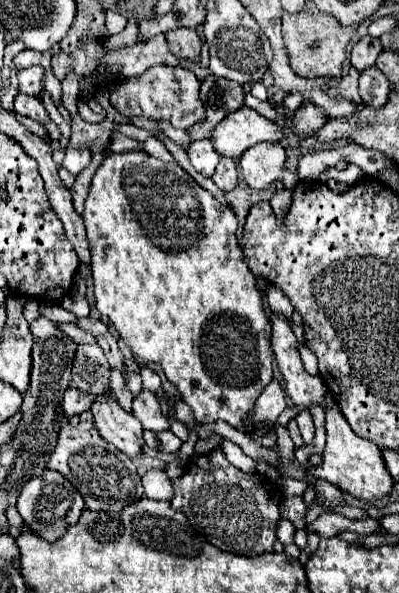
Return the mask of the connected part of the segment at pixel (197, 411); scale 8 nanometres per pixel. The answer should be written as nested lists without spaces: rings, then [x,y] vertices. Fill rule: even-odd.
[[[126,151],[126,153],[112,153],[108,155],[98,171],[92,177],[90,193],[86,199],[84,209],[84,225],[86,225],[86,237],[90,243],[92,253],[92,277],[94,277],[94,295],[96,295],[96,309],[102,315],[108,315],[110,323],[120,333],[122,341],[132,349],[132,353],[142,361],[154,361],[158,363],[168,381],[172,381],[178,391],[182,393],[184,403],[188,403],[194,411],[194,417],[198,423],[212,423],[212,421],[226,421],[228,425],[236,427],[238,431],[244,429],[246,417],[254,411],[254,403],[258,395],[262,393],[262,381],[260,381],[260,367],[264,361],[272,361],[272,349],[268,343],[268,317],[262,307],[262,295],[256,287],[256,277],[250,273],[248,265],[244,263],[244,255],[236,237],[236,215],[230,207],[222,207],[206,189],[202,189],[180,165],[176,163],[164,163],[154,157],[150,157],[144,151]]]

